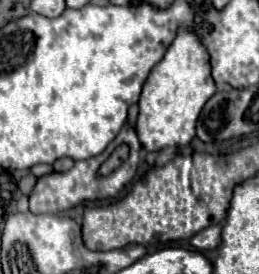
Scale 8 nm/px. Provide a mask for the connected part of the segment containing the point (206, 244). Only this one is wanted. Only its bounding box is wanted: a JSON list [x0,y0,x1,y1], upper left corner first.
[190,224,222,250]

